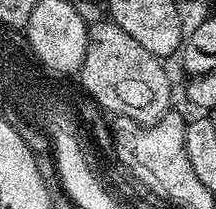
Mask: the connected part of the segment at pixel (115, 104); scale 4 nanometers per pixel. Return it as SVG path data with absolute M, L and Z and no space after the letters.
M109 18L89 25L86 33L88 46L80 69L80 87L87 97L107 113L127 116L138 126L154 124L171 111L170 76L159 57L148 54L144 46L139 46Z

